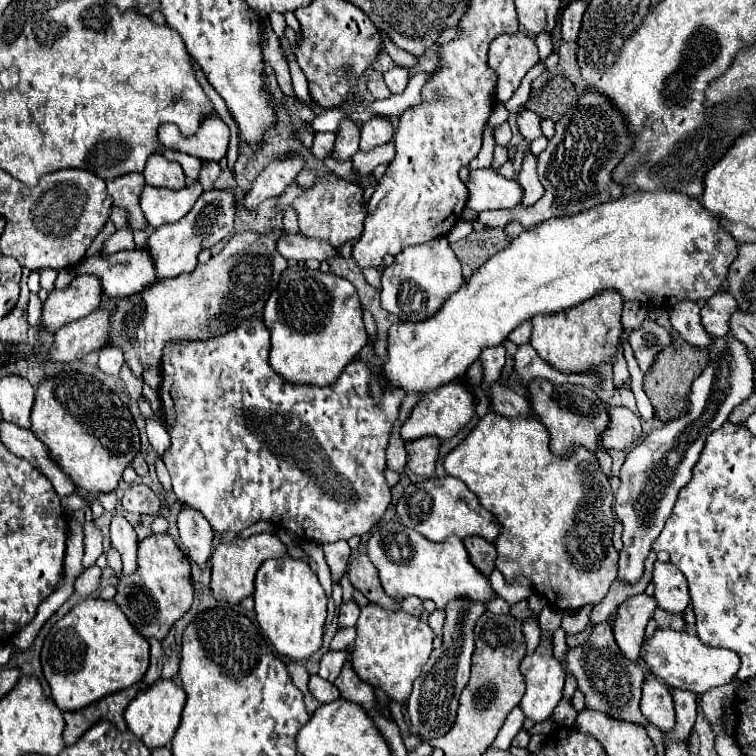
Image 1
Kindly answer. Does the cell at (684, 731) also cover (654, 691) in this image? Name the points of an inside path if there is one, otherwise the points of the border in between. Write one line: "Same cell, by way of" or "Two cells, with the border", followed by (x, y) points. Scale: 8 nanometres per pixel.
Two cells, with the border (664, 733), (672, 732), (676, 726), (676, 712), (674, 709), (671, 693), (669, 692), (669, 687)

